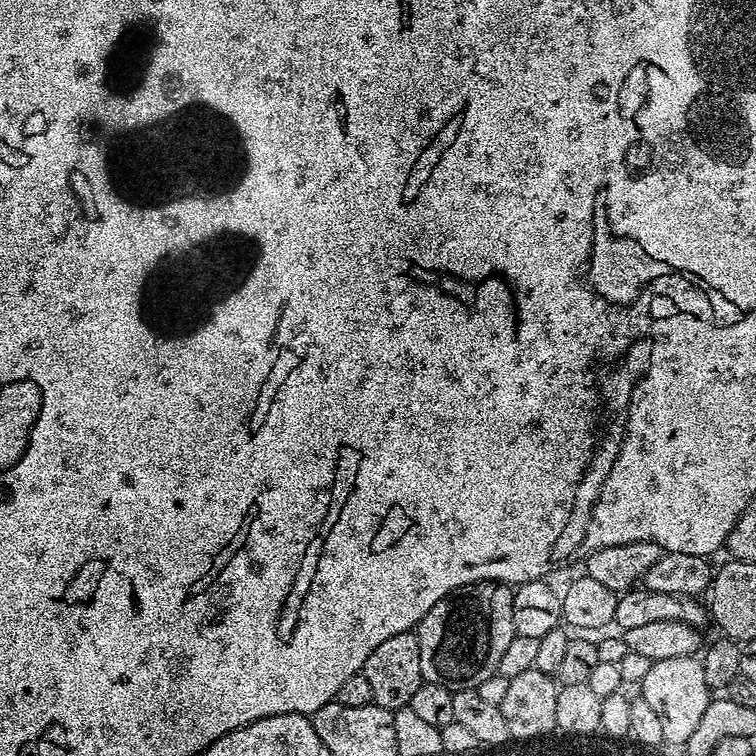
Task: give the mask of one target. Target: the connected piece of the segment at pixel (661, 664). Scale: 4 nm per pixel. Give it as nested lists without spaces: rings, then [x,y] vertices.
[[[699,655],[686,658],[662,658],[652,661],[646,678],[638,684],[639,695],[650,702],[650,707],[662,718],[664,744],[687,745],[690,734],[698,727],[702,714],[710,699],[710,689],[706,682],[706,670]]]

